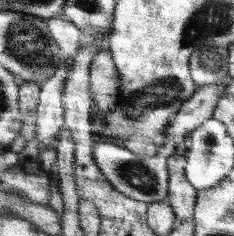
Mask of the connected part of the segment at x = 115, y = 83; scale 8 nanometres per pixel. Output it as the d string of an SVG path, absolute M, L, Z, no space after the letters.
M108 49L94 57L90 68L90 84L94 105L100 111L111 111L111 107L117 104L121 85L112 53Z

